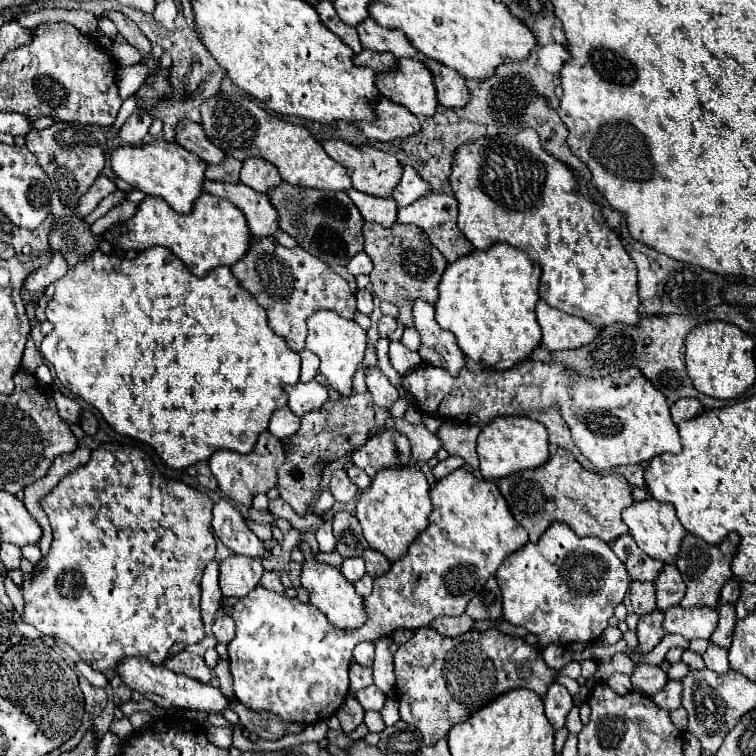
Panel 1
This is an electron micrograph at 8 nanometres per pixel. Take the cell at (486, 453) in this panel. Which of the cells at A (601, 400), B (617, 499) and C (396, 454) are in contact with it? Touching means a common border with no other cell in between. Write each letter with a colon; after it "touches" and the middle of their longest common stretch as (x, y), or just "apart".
A: touches (504, 415)
B: touches (527, 468)
C: apart

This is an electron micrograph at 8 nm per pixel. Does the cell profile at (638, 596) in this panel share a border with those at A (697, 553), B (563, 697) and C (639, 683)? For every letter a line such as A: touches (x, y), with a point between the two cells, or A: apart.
A: apart
B: apart
C: apart

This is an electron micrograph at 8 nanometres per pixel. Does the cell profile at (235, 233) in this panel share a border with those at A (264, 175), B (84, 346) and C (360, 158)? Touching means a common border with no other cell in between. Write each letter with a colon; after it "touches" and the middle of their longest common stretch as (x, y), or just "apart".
A: apart
B: touches (182, 263)
C: apart

